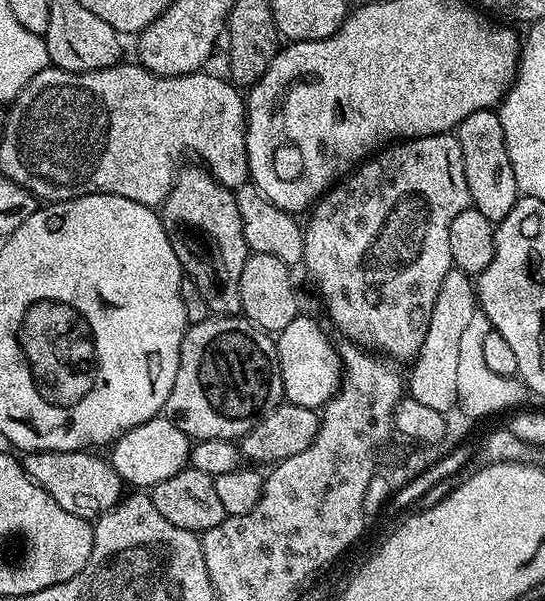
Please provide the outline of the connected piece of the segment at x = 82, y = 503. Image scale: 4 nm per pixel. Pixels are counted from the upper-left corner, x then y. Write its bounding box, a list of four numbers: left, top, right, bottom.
[22,450,124,521]

